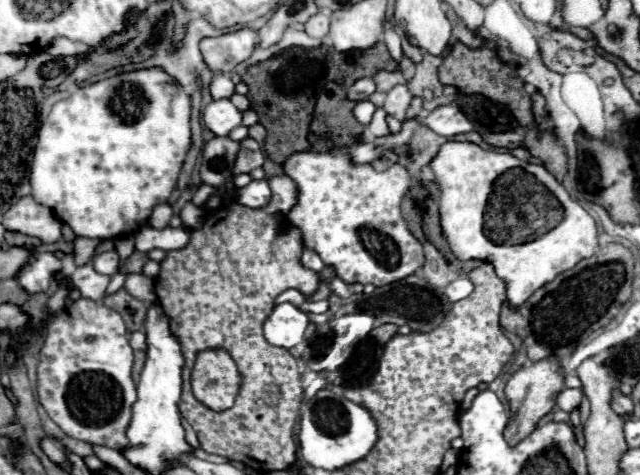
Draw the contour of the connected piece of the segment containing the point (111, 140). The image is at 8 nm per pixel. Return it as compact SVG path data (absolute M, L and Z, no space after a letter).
M149 67L149 69L137 69L137 71L129 71L129 73L119 73L115 77L91 83L87 87L77 89L75 93L71 93L67 99L61 99L53 105L45 125L41 125L39 129L39 141L35 145L33 151L33 163L31 163L31 197L35 201L39 201L41 205L47 205L55 211L55 215L67 223L75 235L79 237L91 237L91 239L113 239L113 237L121 237L121 235L131 235L135 231L139 231L155 205L165 203L171 195L171 191L175 189L181 165L185 161L185 155L189 151L191 145L191 127L189 127L189 117L191 117L191 97L175 83L175 79L163 69L163 67Z

